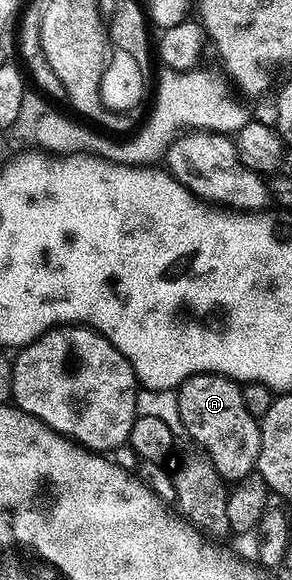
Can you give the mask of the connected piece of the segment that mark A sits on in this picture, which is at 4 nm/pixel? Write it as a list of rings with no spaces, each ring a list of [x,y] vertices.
[[[195,374],[175,391],[181,412],[183,433],[197,442],[225,480],[237,480],[253,473],[260,451],[260,424],[243,400],[241,383],[220,374]]]

